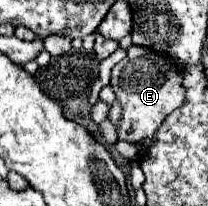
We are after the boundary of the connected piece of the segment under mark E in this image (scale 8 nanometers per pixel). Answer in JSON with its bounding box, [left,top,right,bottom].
[112,46,186,142]

